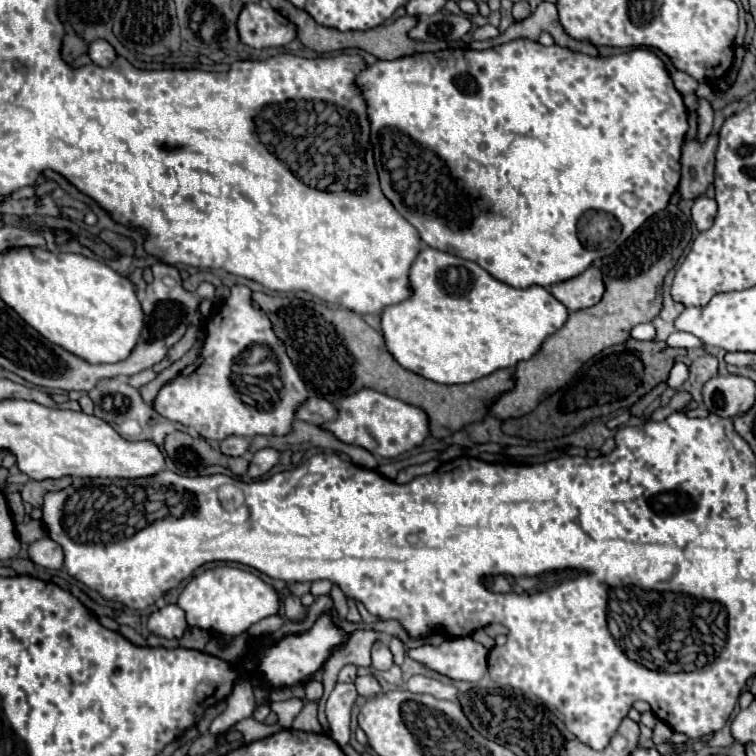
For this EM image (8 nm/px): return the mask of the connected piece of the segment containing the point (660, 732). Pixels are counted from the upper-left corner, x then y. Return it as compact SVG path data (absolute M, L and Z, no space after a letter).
M657 720L657 726L655 726L655 730L653 730L653 742L655 742L655 744L669 742L671 734L673 734L673 730L671 730L671 728L669 728L665 722Z

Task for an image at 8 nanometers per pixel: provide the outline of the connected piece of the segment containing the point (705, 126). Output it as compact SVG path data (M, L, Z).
M707 98L699 100L699 140L705 140L713 130L713 108Z

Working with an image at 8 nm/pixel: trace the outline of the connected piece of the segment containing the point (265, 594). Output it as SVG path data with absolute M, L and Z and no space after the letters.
M217 566L195 576L181 592L177 606L185 610L189 626L215 632L223 638L235 638L249 630L251 624L277 614L281 606L281 594L271 584L247 570Z

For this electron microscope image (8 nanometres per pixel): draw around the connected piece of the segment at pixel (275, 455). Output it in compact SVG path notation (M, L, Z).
M271 448L259 450L259 452L255 452L253 458L251 458L247 476L251 476L251 478L261 478L261 476L267 474L277 462L279 462L279 452L277 452L277 450L271 450Z

